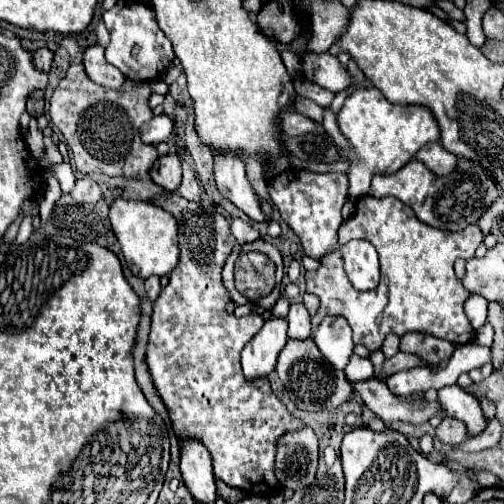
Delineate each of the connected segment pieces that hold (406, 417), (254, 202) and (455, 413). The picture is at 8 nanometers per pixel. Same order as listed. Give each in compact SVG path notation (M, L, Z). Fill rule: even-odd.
M378 378L356 382L352 386L362 402L384 422L402 420L408 424L422 424L428 422L434 414L442 412L442 406L438 402L426 402L422 394L398 400L398 396L392 396L386 382Z
M214 152L214 180L222 196L236 204L252 220L266 220L266 216L260 210L258 196L246 180L244 162L240 156L234 156L234 152Z
M454 384L454 386L444 386L440 390L438 400L444 406L446 416L458 418L458 420L462 420L466 424L468 436L482 434L482 430L486 428L488 420L484 418L480 402L478 402L478 398L474 394L470 394L468 390L460 388L458 384Z

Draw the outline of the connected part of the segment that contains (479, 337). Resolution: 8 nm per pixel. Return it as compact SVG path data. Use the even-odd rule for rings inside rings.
M486 322L478 332L476 332L476 344L480 346L490 346L492 344L492 338L494 338L494 328L490 326L490 322Z

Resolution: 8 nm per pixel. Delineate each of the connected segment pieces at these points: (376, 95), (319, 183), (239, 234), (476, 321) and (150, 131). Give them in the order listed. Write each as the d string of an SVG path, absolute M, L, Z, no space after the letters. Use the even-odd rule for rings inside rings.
M354 88L350 90L342 110L336 116L338 128L350 142L350 150L340 152L340 158L350 162L350 196L358 198L368 194L374 174L394 174L428 142L438 140L438 124L432 112L424 106L392 104L378 88Z
M290 168L268 182L268 194L274 206L278 208L282 220L292 228L292 232L300 238L304 254L320 260L338 244L338 228L342 224L342 206L348 198L348 178L342 172L326 172L316 174L308 170Z
M232 218L232 226L230 228L232 228L232 234L234 234L238 244L260 240L260 232L256 228L252 228L248 222L240 220L240 218Z
M472 294L468 296L466 304L464 304L464 310L466 310L466 316L472 324L474 330L478 330L484 322L486 322L486 312L488 312L488 300L484 296L478 296L478 294Z
M160 114L160 116L154 116L150 122L146 122L140 128L140 136L146 144L158 144L158 142L168 140L172 128L174 128L172 118L166 114Z

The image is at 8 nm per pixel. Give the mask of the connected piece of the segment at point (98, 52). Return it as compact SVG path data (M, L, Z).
M94 44L90 48L86 48L84 52L84 66L86 66L86 74L90 80L94 80L100 86L106 88L120 88L122 86L122 78L124 74L118 72L118 68L114 68L112 64L106 62L104 58L104 46Z

